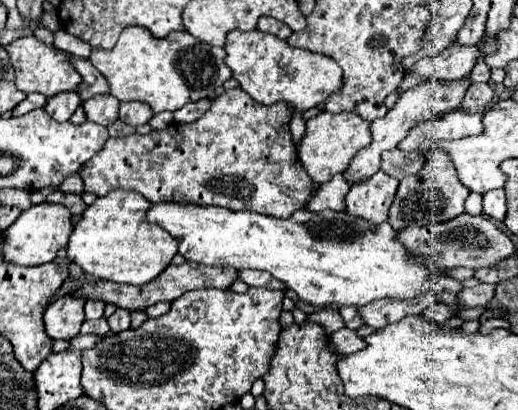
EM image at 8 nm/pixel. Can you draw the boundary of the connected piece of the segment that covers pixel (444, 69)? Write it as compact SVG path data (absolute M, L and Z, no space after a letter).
M449 46L435 58L423 58L411 70L413 74L435 80L459 80L465 78L479 58L477 46Z

